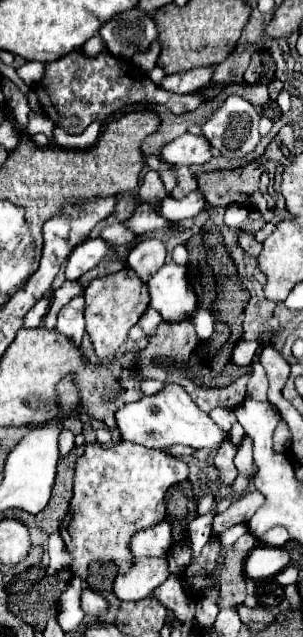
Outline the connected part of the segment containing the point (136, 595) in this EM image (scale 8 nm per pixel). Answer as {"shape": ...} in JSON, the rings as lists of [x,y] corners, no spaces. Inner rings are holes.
{"shape":[[[136,558],[136,566],[130,566],[126,574],[116,578],[114,592],[120,600],[142,600],[168,576],[168,562],[164,558]]]}

